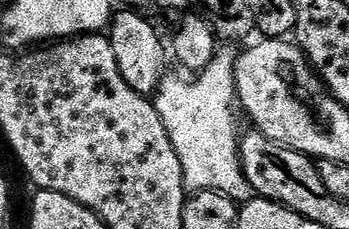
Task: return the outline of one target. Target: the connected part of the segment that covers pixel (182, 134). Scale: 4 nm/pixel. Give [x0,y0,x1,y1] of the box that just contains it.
[154,49,254,201]

